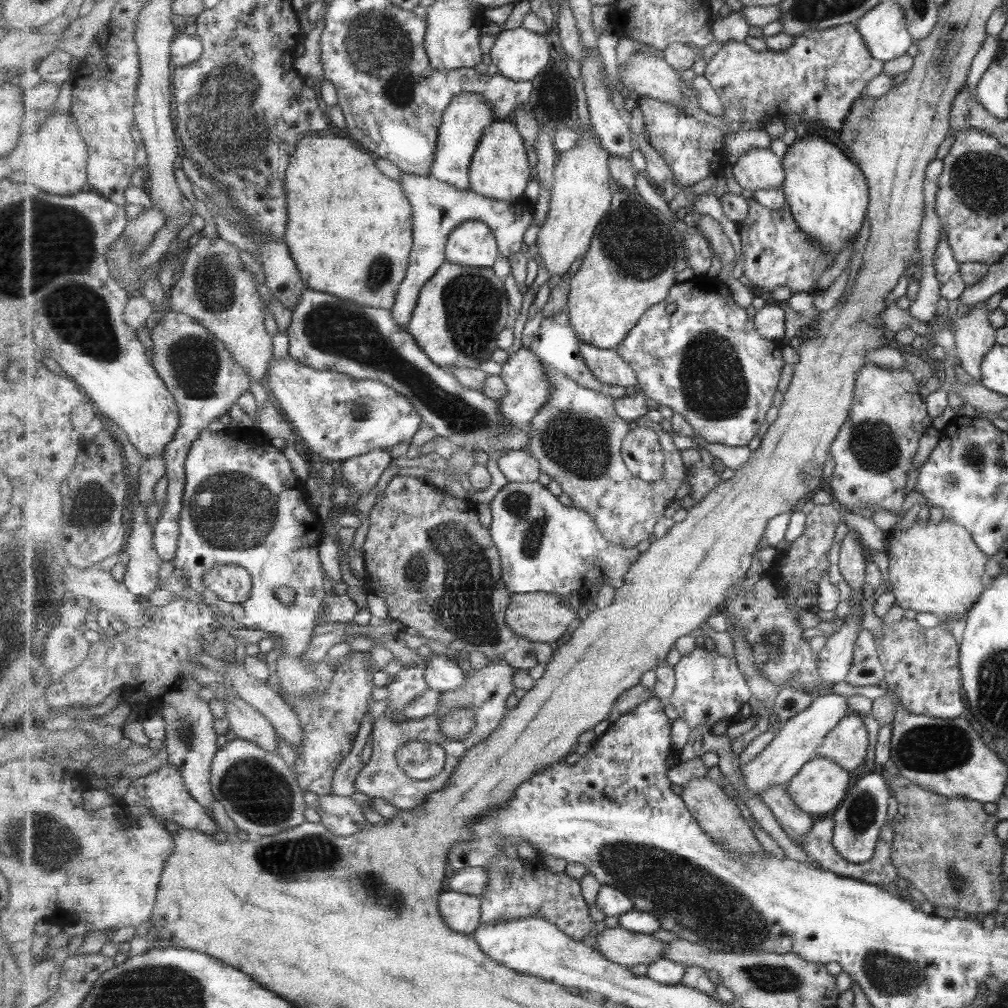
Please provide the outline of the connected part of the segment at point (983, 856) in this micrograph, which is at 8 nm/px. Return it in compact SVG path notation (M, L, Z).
M884 772L883 776L897 802L897 812L891 824L893 834L890 858L899 878L905 879L912 888L917 889L933 908L962 910L974 916L985 916L995 911L1001 898L999 872L1001 872L1002 846L997 834L994 833L994 826L999 820L993 815L986 814L980 802L963 796L947 798L935 794L909 782L900 774L890 775Z

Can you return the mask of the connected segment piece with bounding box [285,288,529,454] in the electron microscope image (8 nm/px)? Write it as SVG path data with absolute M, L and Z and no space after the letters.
M309 290L303 293L298 308L292 312L292 322L285 331L289 338L289 355L305 366L322 370L348 374L358 380L378 380L398 390L401 395L411 400L415 411L423 417L438 437L443 437L452 447L474 446L477 451L491 453L502 448L524 450L529 444L529 431L515 431L503 423L503 415L499 413L499 401L489 399L480 390L463 386L455 373L448 368L439 366L419 346L417 339L398 324L394 312L383 307L363 306L355 301L344 300L334 294L323 291Z

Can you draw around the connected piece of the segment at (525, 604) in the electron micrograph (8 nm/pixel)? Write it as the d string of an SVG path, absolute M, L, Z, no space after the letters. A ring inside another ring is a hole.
M548 592L515 593L507 609L507 622L520 637L532 643L555 642L561 640L569 630L569 626L579 618L577 607L571 606L558 594Z

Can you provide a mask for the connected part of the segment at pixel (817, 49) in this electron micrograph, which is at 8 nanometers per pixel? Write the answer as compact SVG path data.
M845 23L825 30L808 30L795 36L795 44L785 51L755 52L749 44L727 41L706 66L704 76L723 102L723 120L731 131L761 129L761 120L767 116L785 119L791 113L798 114L808 130L817 122L839 132L843 117L850 112L853 100L861 96L870 81L883 70L883 62L871 58L859 30L854 23Z

